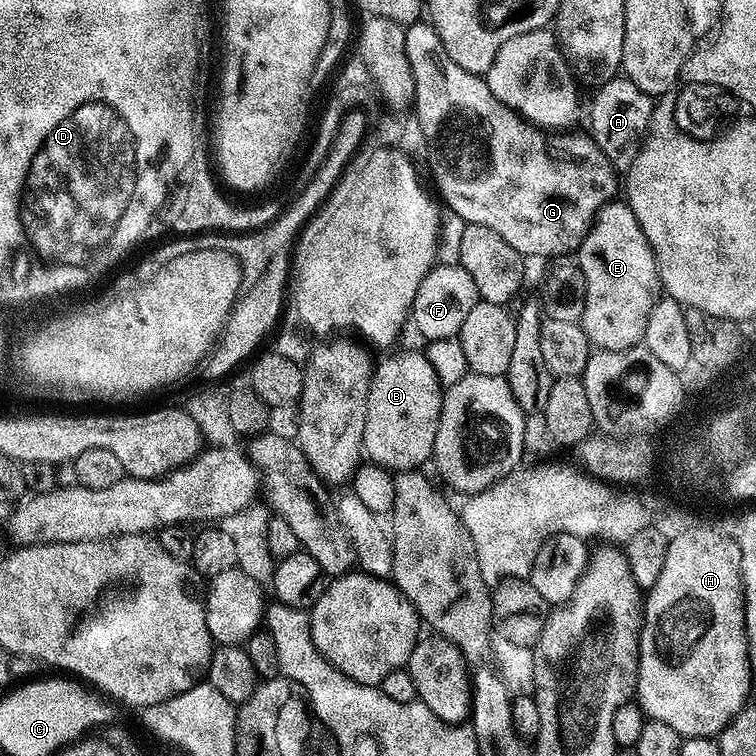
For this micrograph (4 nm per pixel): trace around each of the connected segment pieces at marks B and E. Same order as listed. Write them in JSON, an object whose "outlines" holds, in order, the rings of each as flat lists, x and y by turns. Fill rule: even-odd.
{"outlines":[[[393,351,391,354,388,354,388,355,393,354,393,356,386,357,385,360,382,361,380,365,379,365,379,363,377,363,375,365,375,367,373,367,373,370,372,370,372,381,370,382,370,386,368,387,368,401,366,402,366,426,364,427,364,451,363,451,363,455,365,457,367,457,367,459,369,461,371,461,371,463,380,464,380,465,382,465,382,467,391,470,393,473,411,472,413,470,423,469,425,467,423,464,426,463,426,462,429,463,429,461,432,460,432,451,434,450,434,438,438,434,438,422,440,421,440,402,441,402,441,399,442,399,442,389,441,389,440,383,438,382,438,378,434,374,434,366,430,366,430,362,428,361,428,357,427,357,427,355,425,355,425,353,423,351,420,351,420,352,396,352,396,353,395,352,396,351]],[[613,198,600,207,579,246,579,256,578,267,586,278,582,327,589,345,606,350,637,347,644,339,646,318,650,318,662,289,650,242,627,202]]]}

